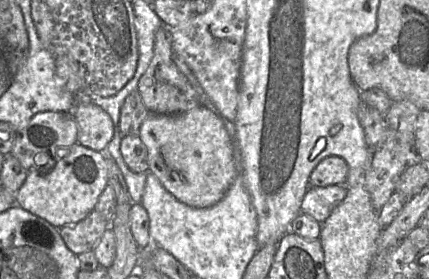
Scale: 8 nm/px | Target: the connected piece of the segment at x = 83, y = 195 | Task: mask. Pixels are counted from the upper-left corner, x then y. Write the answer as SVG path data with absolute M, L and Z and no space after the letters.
M78 142L71 148L58 149L59 159L48 173L28 170L25 182L16 193L16 204L56 228L76 224L95 209L100 194L108 184L107 157L106 153Z

